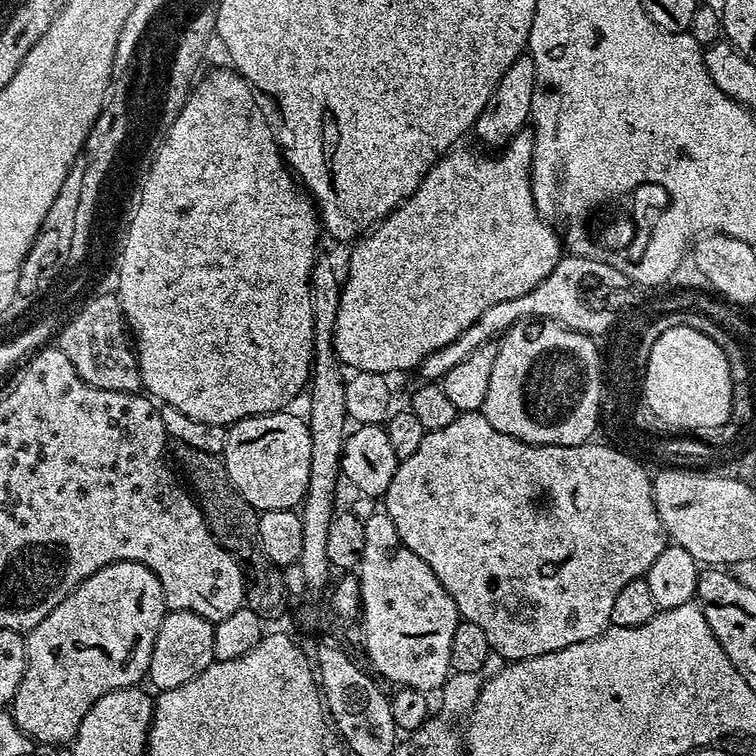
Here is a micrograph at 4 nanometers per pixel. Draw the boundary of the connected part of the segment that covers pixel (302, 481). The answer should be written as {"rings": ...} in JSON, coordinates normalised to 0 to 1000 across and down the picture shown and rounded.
{"rings":[[[386,542],[353,545],[345,550],[320,553],[313,561],[306,562],[300,573],[294,612],[296,626],[311,643],[313,653],[325,659],[325,664],[331,664],[331,669],[343,679],[380,672],[396,673],[410,630],[410,569],[406,554],[401,549],[390,550]]]}

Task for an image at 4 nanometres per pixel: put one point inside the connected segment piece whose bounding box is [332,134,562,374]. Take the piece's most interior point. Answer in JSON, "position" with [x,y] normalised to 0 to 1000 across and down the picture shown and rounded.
{"position":[619,313]}

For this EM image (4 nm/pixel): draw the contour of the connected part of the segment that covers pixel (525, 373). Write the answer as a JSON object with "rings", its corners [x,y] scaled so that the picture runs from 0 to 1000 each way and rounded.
{"rings":[[[700,421],[679,429],[660,446],[648,516],[643,516],[638,544],[648,563],[697,587],[759,590],[779,586],[787,578],[783,575],[788,571],[788,560],[796,556],[795,533],[800,521],[800,488],[788,455],[784,446],[746,434],[731,423]]]}

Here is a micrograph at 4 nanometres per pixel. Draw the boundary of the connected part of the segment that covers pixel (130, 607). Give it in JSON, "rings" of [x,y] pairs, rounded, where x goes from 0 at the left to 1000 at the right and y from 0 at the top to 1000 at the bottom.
{"rings":[[[157,741],[146,749],[135,749],[135,754],[119,759],[119,765],[110,767],[91,788],[82,791],[82,796],[77,796],[77,802],[71,802],[71,807],[66,807],[66,812],[61,812],[61,817],[56,817],[56,823],[50,823],[50,828],[45,828],[36,837],[32,853],[32,896],[13,933],[19,955],[49,985],[89,985],[101,975],[106,951],[114,944],[114,939],[119,939],[119,934],[124,934],[124,929],[130,929],[130,923],[135,923],[135,918],[149,915],[157,910],[181,909],[187,903],[185,898],[189,901],[194,896],[196,882],[198,881],[198,865],[204,865],[204,844],[209,844],[209,828],[214,828],[214,817],[218,808],[220,800],[217,798],[212,766],[198,753],[183,743]]]}

